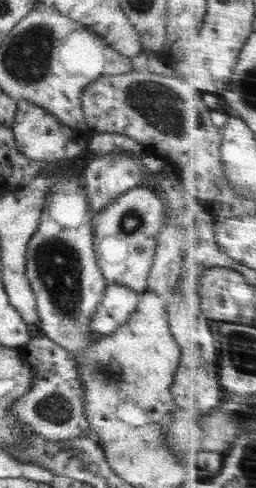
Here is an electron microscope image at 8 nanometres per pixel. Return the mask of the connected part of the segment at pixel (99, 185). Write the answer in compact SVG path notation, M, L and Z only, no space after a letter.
M146 150L138 156L124 154L124 152L101 153L100 158L93 159L84 170L85 192L90 204L92 218L96 218L108 204L112 204L112 201L124 192L129 192L132 188L141 186L146 180L144 170L152 170L152 172L158 173L164 166L167 166L167 164L163 160Z

